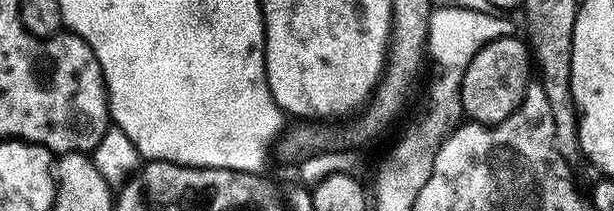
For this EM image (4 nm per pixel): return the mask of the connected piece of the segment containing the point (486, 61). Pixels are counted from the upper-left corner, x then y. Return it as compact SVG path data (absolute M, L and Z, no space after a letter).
M499 35L481 47L470 61L461 83L463 116L478 125L502 123L524 102L530 84L530 49L523 40Z

